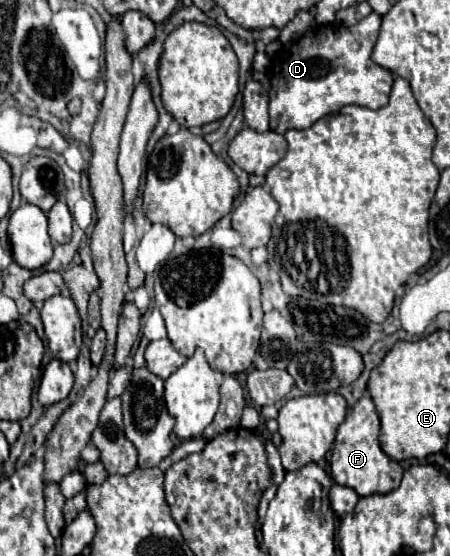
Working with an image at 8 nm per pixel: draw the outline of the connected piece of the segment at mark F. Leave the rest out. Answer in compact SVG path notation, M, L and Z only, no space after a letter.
M362 397L350 411L346 421L338 427L332 457L330 457L330 475L338 485L354 489L360 497L374 495L374 493L388 493L400 485L402 467L398 461L386 457L378 443L380 421L370 397Z

